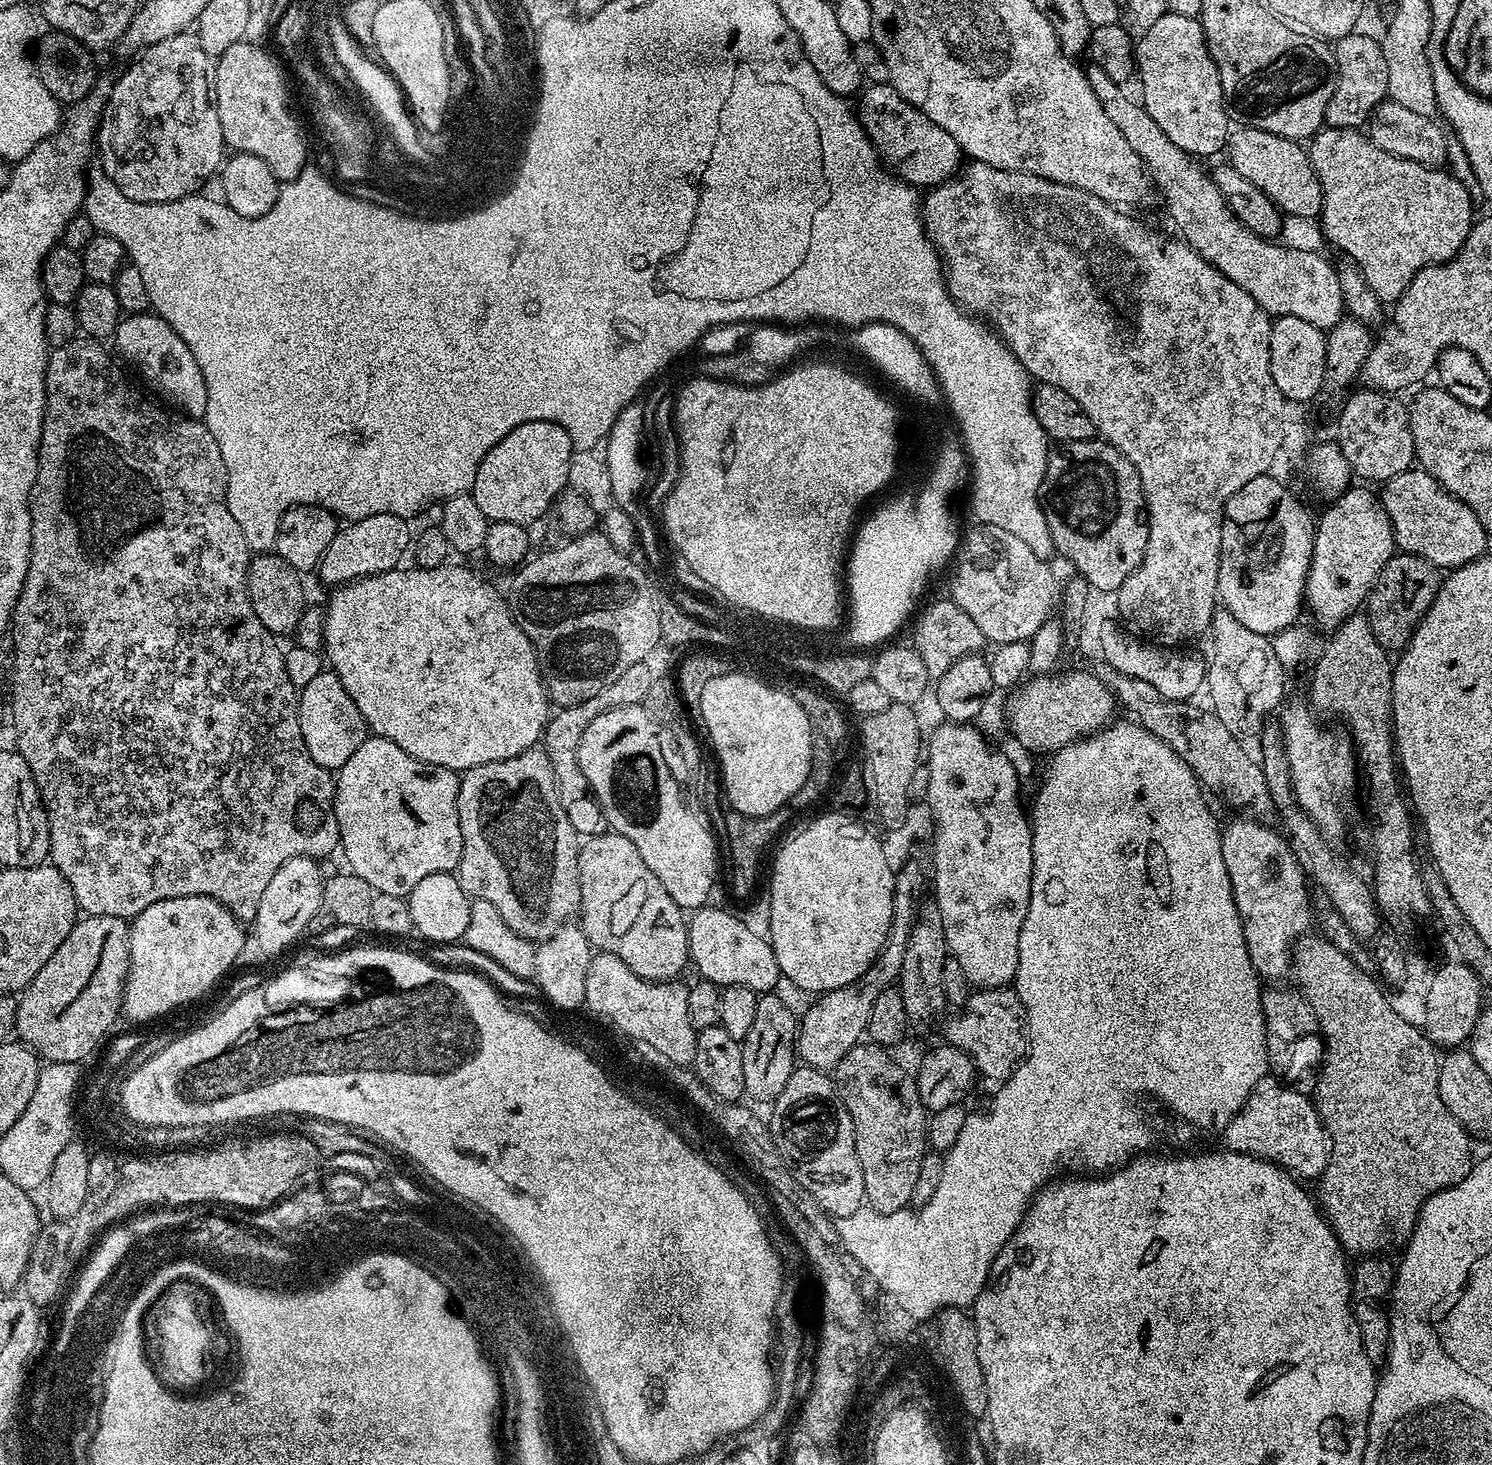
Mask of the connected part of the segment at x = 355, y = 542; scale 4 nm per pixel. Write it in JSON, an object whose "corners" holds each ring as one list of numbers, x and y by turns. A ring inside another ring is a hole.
{"corners":[[370,514,361,520,354,520,345,523,339,529,334,538,334,542,330,542,330,546,326,546,326,554,322,554,318,565,318,573,331,586,339,586,348,584,352,580,361,580,367,576,377,576,383,572,397,567,401,563,400,560,405,559,406,553,410,548,410,531,408,532,409,521,402,516,394,514]]}

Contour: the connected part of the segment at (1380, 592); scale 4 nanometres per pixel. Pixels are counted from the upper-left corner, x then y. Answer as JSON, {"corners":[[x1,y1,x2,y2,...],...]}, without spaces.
{"corners":[[1397,551,1390,562,1382,566,1382,574,1378,574,1368,594,1366,615,1370,630,1374,630,1374,638,1378,638,1385,652,1396,654,1408,645,1426,610,1430,610,1440,589,1441,579,1441,569,1426,558,1415,556,1413,552]]}

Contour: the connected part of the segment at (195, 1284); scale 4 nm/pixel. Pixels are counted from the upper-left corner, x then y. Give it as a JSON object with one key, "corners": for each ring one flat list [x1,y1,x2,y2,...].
{"corners":[[179,1276,176,1281,169,1281,158,1290,156,1308,160,1308,160,1328,162,1332,148,1338,148,1342,140,1348,144,1362,150,1364,150,1372,154,1374,166,1374,172,1382,180,1386,182,1398,200,1398,206,1390,216,1390,220,1384,228,1382,230,1376,234,1376,242,1366,244,1360,240,1360,240,1337,236,1336,235,1328,228,1321,227,1313,223,1313,223,1303,213,1287,200,1283,200,1280,191,1280]]}

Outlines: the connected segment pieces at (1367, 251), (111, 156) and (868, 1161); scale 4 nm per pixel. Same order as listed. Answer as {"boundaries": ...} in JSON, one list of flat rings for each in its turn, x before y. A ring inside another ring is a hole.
{"boundaries":[[[1325,126,1312,137,1306,151,1310,162,1314,166,1314,170,1318,174,1320,185,1322,186,1322,194,1324,195,1324,209,1320,211,1318,217,1318,223,1324,227,1324,236,1338,251,1345,252,1348,255,1347,259,1360,269,1361,274,1366,278,1366,282,1370,286,1370,290,1374,290,1374,294,1381,302,1395,302,1399,300,1406,290,1406,286,1410,286,1413,276,1417,276,1426,266,1444,264,1450,258,1454,258,1458,254,1462,242,1466,242,1466,238,1470,234,1474,223,1474,215,1472,216,1473,195,1467,186,1462,181,1459,181,1451,171,1449,173,1443,172,1445,169,1440,166,1429,166,1419,164,1413,160,1407,160,1406,158,1398,158,1394,154,1374,146,1374,142,1369,140,1363,131,1354,128,1329,128]],[[191,31,179,32,176,36,166,38,157,44,149,44,135,57,136,60,120,77,115,77,112,93,104,105,104,115,100,117,100,126,98,129,98,160,100,156,100,164,103,175,110,178,110,182,114,182,114,186,118,186,118,190,122,190,122,194,126,194,126,198,130,198,134,202,146,202,147,204,161,204,162,202,174,202,180,200,184,196,190,196,201,191,200,188,208,179,217,175,218,169,221,167,222,161,226,156,226,145,224,135,222,134,222,122,218,122,218,110,214,99,214,60,213,57,206,54,206,50,202,50,200,40]],[[861,1042,854,1045,841,1060,836,1063,834,1079,836,1093,846,1106,854,1126,858,1166,862,1166,862,1182,867,1207,873,1212,889,1216,895,1212,905,1211,912,1204,914,1186,918,1183,918,1172,922,1170,922,1158,929,1151,928,1121,922,1098,918,1094,916,1077,907,1072,900,1064,895,1064,887,1056,881,1045]]]}

